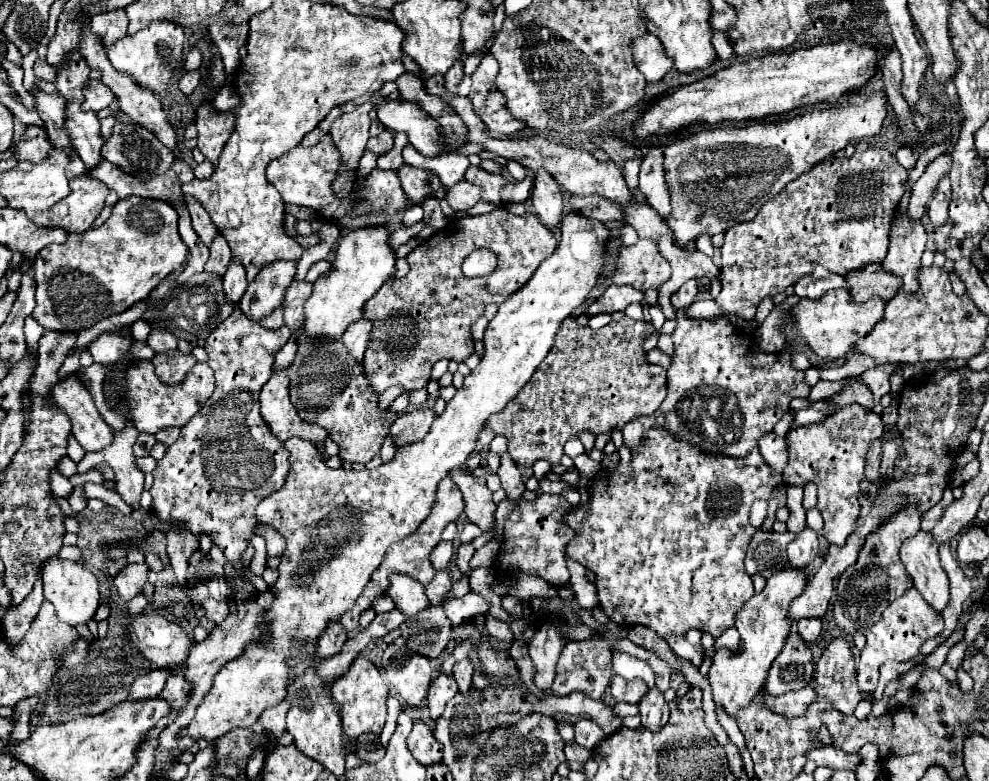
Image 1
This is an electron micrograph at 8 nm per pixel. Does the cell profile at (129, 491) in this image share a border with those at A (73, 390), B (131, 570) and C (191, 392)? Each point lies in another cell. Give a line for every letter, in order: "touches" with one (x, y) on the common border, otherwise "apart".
A: touches (105, 448)
B: apart
C: touches (132, 425)

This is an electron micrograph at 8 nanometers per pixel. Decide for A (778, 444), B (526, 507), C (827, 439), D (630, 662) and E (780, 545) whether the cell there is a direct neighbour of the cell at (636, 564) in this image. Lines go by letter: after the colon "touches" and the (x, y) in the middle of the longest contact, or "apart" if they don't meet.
A: touches (766, 461)
B: touches (567, 544)
C: touches (783, 479)
D: apart
E: touches (745, 554)

